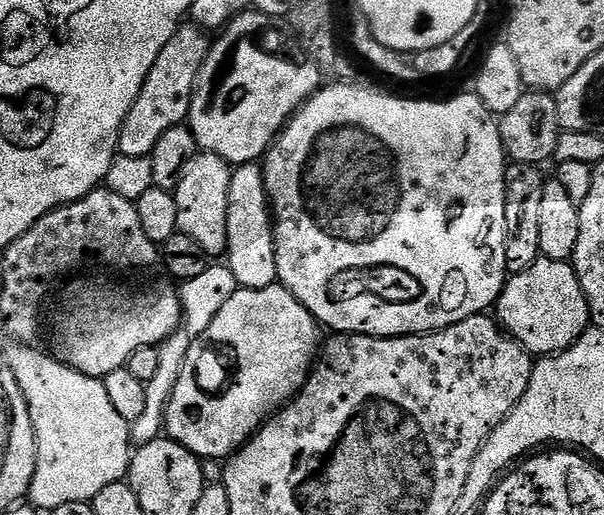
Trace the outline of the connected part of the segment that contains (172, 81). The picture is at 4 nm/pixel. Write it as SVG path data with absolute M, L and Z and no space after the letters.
M186 21L179 26L178 32L172 37L172 41L168 41L168 45L164 45L164 49L160 49L160 57L156 57L156 65L152 65L152 73L148 73L132 109L128 109L128 113L120 125L120 133L118 134L119 155L148 157L152 153L156 141L160 141L160 137L164 137L164 133L168 133L168 129L181 127L189 120L194 86L198 83L198 74L212 46L212 39L206 35L209 34L203 28L193 22Z

